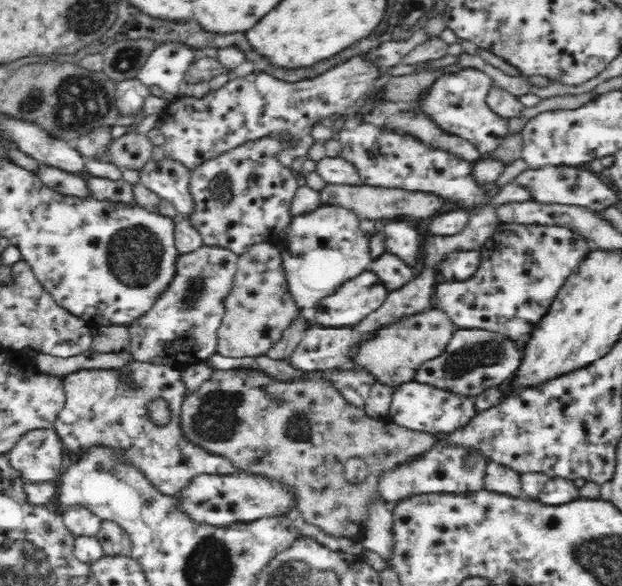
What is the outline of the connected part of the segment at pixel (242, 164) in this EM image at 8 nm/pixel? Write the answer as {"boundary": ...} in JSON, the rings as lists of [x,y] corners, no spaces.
{"boundary":[[[274,131],[245,139],[191,170],[190,192],[198,207],[190,220],[205,244],[218,244],[238,255],[255,243],[277,239],[292,221],[292,201],[299,188],[291,166],[286,167],[280,157],[298,143],[300,138],[290,131]]]}

